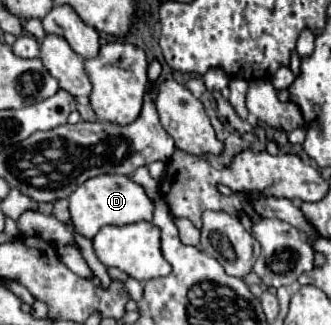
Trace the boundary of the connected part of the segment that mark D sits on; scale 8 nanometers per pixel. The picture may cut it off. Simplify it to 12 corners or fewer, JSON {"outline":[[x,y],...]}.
{"outline":[[131,175],[87,179],[69,197],[75,229],[151,221],[155,205]]}

